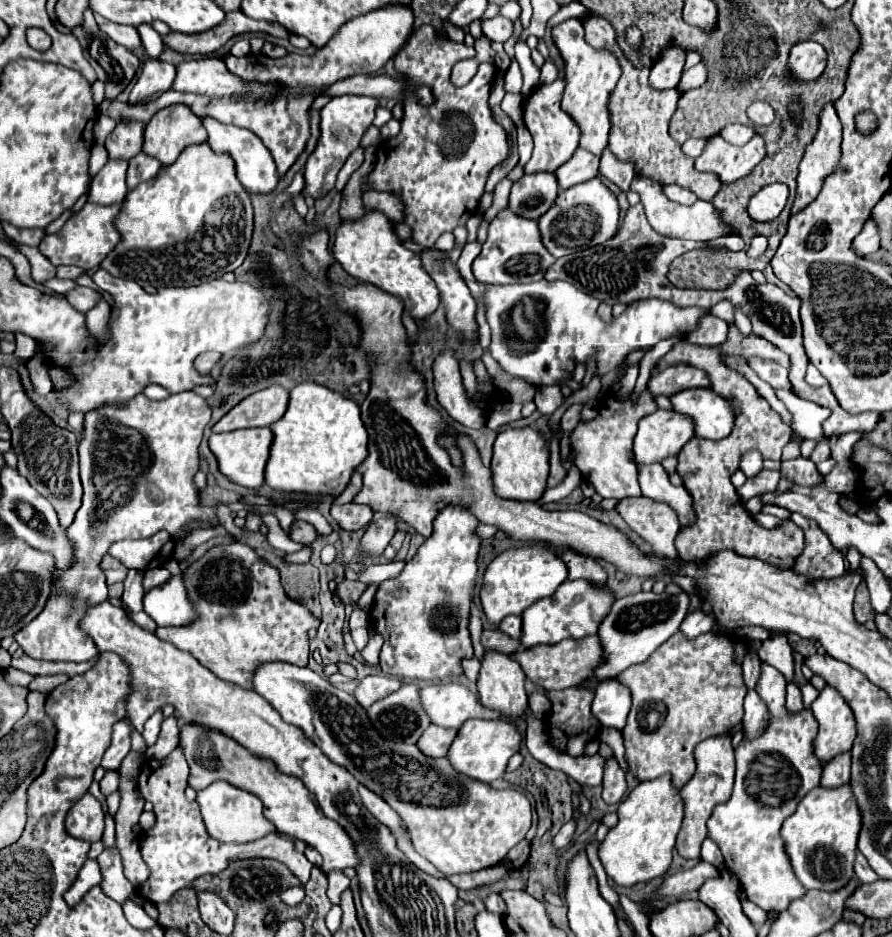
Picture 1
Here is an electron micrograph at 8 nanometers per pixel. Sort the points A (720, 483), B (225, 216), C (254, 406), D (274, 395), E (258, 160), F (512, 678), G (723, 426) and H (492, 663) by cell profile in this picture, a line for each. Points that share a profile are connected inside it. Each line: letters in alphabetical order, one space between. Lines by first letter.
A
B
C D
E
F H
G

